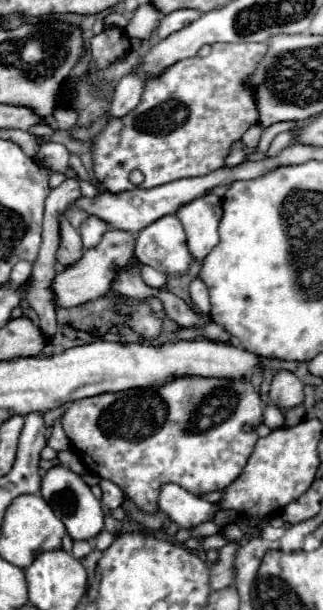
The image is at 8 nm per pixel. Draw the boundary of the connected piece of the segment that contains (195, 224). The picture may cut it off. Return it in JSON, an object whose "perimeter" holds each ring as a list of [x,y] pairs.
{"perimeter":[[[205,193],[203,197],[181,205],[175,217],[183,223],[191,255],[197,261],[203,261],[205,255],[219,243],[217,225],[221,221],[221,199],[215,193]]]}

